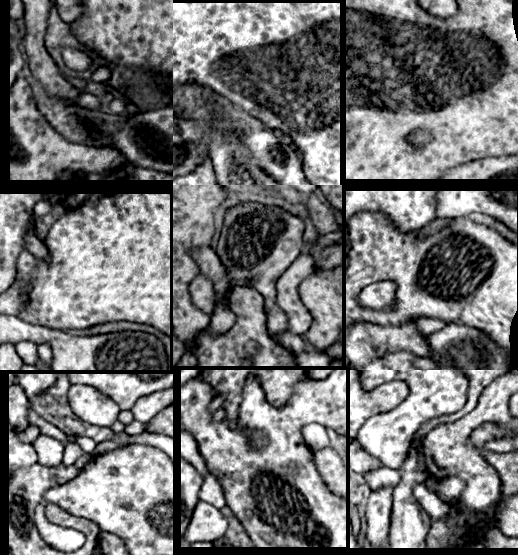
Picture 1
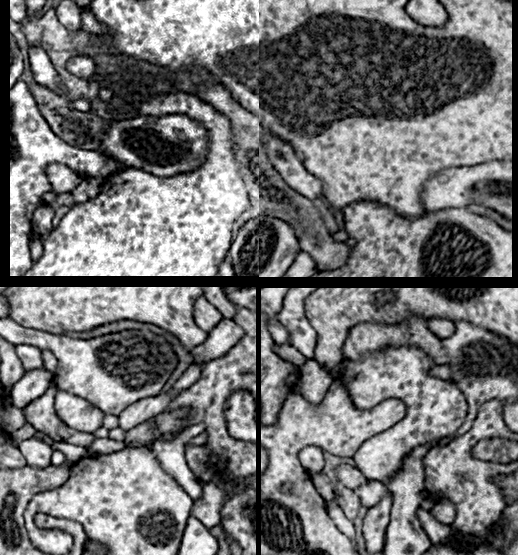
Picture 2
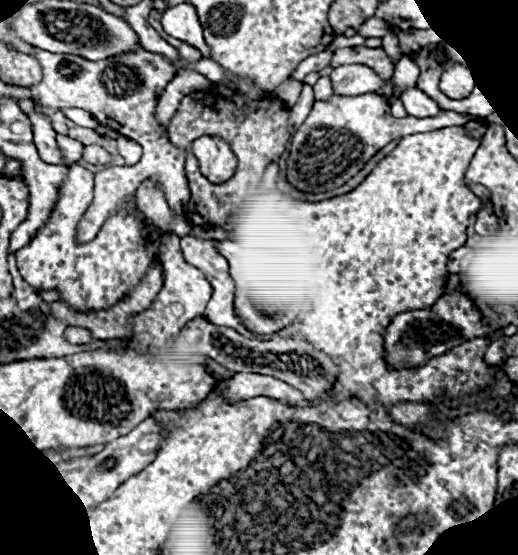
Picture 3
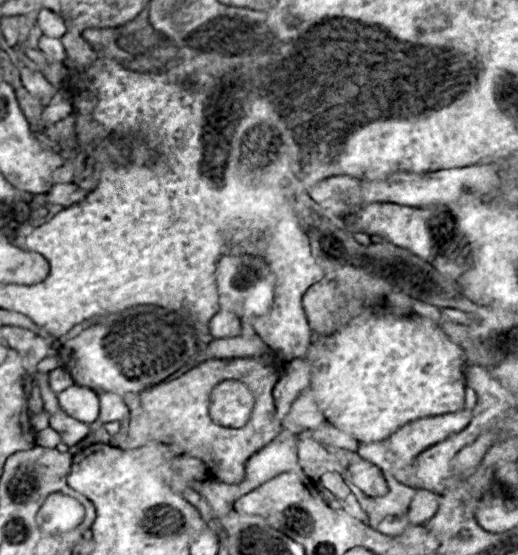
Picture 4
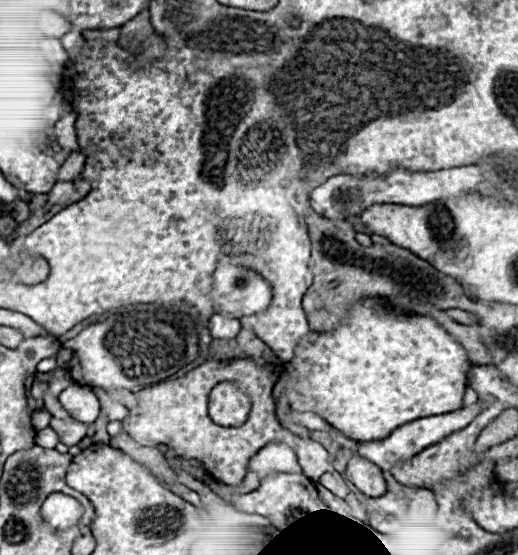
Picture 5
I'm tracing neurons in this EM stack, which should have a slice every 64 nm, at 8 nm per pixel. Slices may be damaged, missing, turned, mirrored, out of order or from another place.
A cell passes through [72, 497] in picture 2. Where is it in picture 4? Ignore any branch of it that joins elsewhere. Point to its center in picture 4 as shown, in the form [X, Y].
[133, 544]

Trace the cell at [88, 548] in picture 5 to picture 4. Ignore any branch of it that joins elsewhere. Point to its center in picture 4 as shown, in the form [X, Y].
[82, 552]

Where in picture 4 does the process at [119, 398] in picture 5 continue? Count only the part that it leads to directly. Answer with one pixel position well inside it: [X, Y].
[133, 401]

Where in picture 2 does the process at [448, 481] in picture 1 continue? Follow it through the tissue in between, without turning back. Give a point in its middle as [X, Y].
[445, 512]

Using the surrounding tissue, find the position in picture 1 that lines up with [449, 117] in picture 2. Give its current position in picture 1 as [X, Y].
[455, 111]

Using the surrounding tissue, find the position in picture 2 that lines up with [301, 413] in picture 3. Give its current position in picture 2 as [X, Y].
[282, 138]

